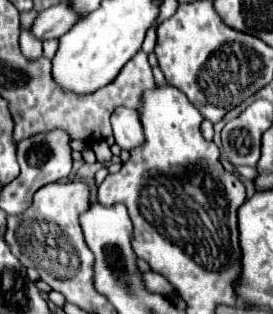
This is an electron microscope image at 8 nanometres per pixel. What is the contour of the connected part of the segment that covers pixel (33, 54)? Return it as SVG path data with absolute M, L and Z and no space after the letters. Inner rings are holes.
M27 29L21 31L21 53L25 53L25 59L41 59L43 51L41 51L41 41L35 39L33 35L29 35Z

